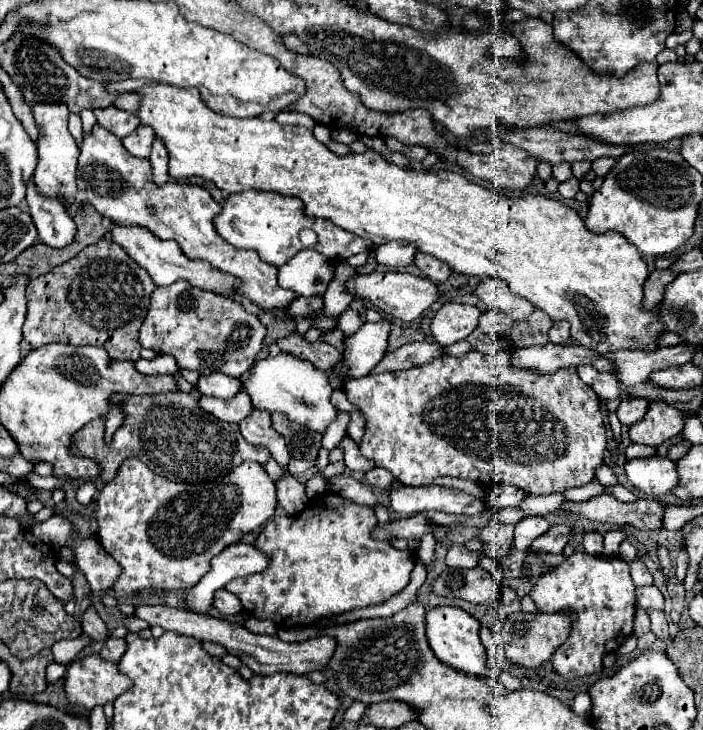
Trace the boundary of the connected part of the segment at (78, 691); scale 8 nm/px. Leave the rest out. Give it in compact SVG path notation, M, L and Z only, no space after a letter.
M85 655L69 663L65 675L65 693L69 703L81 705L91 711L95 705L115 701L117 695L131 687L131 679L119 673L117 663L103 661L93 655Z

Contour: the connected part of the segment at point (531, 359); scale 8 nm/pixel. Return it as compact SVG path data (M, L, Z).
M535 345L511 351L511 363L519 369L531 369L537 373L555 373L565 367L577 367L583 363L593 365L599 373L615 373L615 367L601 353L591 353L591 349L583 349L581 345Z

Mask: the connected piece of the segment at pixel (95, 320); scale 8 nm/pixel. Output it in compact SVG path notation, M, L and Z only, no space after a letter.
M101 239L95 245L85 247L77 257L55 267L53 271L39 275L27 285L27 319L23 325L23 337L31 343L31 349L47 343L69 343L69 345L95 345L103 347L111 359L137 361L141 355L139 327L147 315L149 297L155 289L149 273L139 267L127 253L109 239Z

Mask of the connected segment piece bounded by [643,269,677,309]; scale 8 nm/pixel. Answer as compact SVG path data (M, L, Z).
M657 269L649 275L649 279L645 283L645 301L643 301L647 309L655 307L655 303L659 303L663 299L665 285L669 285L675 277L677 277L677 273L671 269Z

